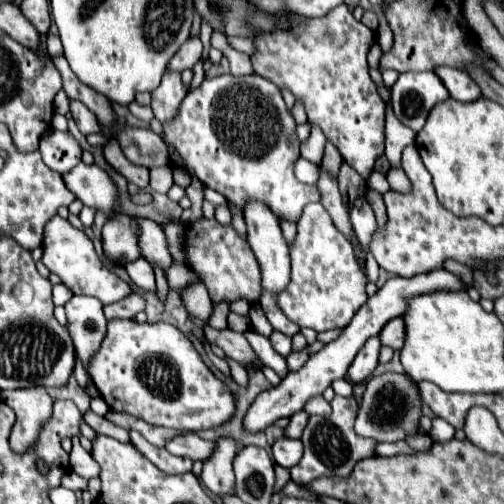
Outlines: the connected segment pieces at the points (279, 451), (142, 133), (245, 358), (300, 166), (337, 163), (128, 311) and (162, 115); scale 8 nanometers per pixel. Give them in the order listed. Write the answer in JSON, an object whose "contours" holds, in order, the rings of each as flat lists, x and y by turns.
{"contours":[[[280,436,280,438,274,442,274,446,272,446,274,462,280,464,280,466,284,466,284,468,290,468,290,466,294,466,296,462,300,462,302,452,304,452,302,440,288,438,288,436]],[[126,128,126,130,118,132,116,138,122,146,124,156,130,162,134,162,138,166,146,166,146,168,172,166,164,140,158,134,154,134,152,130]],[[210,324,204,326,204,336,210,344,216,344,224,350,224,354,236,362,252,362,252,358,256,356,254,350,250,348,248,340,244,334,234,332,230,328,224,330,216,330]],[[300,158,296,162,296,178,300,178,300,182,304,184,316,184,320,178,320,168,316,164,312,164,306,158]],[[328,142,328,144,326,144,326,152,324,152,324,160,322,160,322,168,324,168,332,178,338,178,340,166,342,166,342,156,340,156,338,148,336,148,332,142]],[[132,292,126,298,122,298,120,302,104,306,104,314,106,314,108,320,114,320,114,318,132,318,132,316,136,316,142,310,144,310,144,300,136,292]],[[164,74,162,84,152,92,152,110,156,120,168,124,176,118,178,108,186,96,186,88,178,74]]]}

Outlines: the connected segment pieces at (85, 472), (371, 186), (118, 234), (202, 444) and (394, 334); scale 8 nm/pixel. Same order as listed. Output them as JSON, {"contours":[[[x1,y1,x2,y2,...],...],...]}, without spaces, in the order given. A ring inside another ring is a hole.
{"contours":[[[74,436,72,438,72,452,70,452,70,462,72,462,72,470,76,474,80,474,82,478,90,480,90,478,96,478,100,474,100,464,92,458,90,452,86,452,82,446,80,446,79,437]],[[372,172,372,176,366,180,366,184,368,184,368,190,374,190,378,194,386,194,390,190,388,180,382,172]],[[128,216,112,218,102,228,102,246,104,256,118,264,134,262,140,258,138,242,136,242,136,222]],[[184,432,166,442,166,450,174,456,188,456,192,460,204,460,212,452,214,442,202,440,196,432]],[[398,316,398,318,392,318,388,322,388,326,384,326,384,330,380,332,380,338,382,338,382,344,384,346,390,346,394,350,400,350,404,346,404,338,406,338,406,324,404,324,404,318]]]}

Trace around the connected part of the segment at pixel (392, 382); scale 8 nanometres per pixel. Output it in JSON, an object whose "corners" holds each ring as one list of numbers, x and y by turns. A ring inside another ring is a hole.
{"corners":[[382,374,382,376,374,376,368,384,366,384,366,392,362,394,364,402,358,410,358,418,356,418,356,434,360,436,370,436,378,442,398,442,404,440,406,434,416,432,418,420,422,416,420,412,420,394,414,382,408,380,406,374]]}

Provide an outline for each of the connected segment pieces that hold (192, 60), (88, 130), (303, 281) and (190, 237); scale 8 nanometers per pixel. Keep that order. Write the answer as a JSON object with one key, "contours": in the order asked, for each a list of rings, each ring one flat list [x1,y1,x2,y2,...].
{"contours":[[[190,38,174,54,174,58,168,62,166,70,168,72,178,72,178,74,182,74,184,70,192,70,194,64,200,60,200,54,202,54,202,42,200,42,200,38]],[[72,100,72,102,70,102,70,112,72,112,74,120,76,120,78,130,80,130,84,136,100,130,100,124,96,124,96,116,94,116,82,102,74,102,74,100]],[[308,204,304,208,298,220,296,240,290,246,290,258,292,282,278,298,282,312,300,328,314,328,316,332,348,326,352,316,368,298,364,292,366,278,358,268,352,244,334,226,328,210,322,204]],[[198,220,186,228,186,246,192,268,206,284,212,302,246,298,256,302,260,298,260,268,250,246,236,234,232,226,222,226,216,220]]]}

